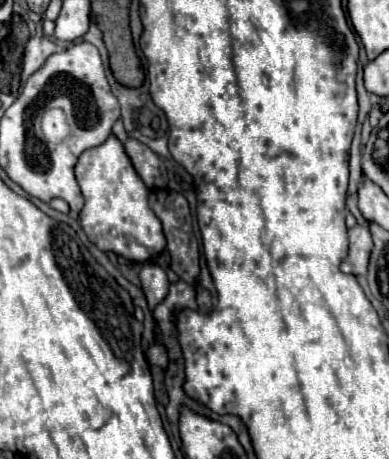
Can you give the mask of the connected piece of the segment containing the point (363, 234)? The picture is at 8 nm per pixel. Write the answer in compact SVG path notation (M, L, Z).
M356 225L354 229L348 231L350 237L350 247L348 247L348 257L342 263L344 273L352 275L366 275L368 269L368 257L372 251L372 237L366 225Z

